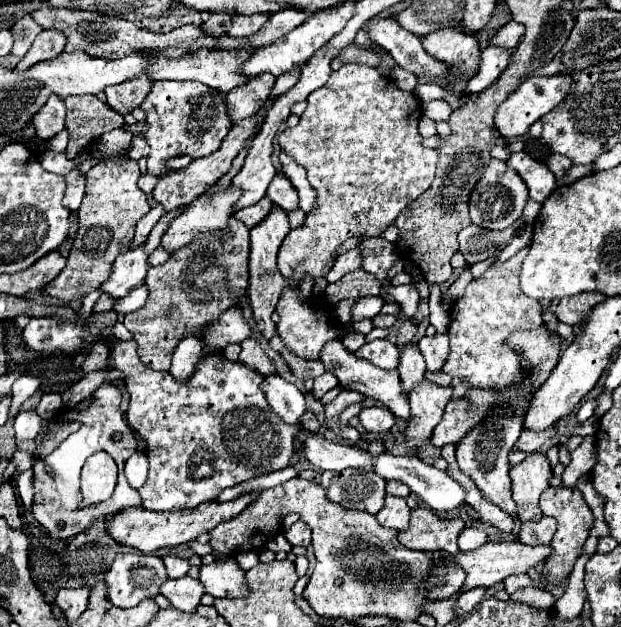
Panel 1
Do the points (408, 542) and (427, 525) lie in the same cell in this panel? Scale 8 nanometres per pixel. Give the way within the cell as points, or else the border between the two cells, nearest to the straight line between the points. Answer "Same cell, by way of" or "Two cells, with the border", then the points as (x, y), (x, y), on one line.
Same cell, by way of (426, 525)

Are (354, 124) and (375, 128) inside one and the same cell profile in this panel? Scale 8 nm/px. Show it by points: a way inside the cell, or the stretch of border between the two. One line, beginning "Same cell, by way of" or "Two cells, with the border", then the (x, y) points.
Same cell, by way of (364, 132)

